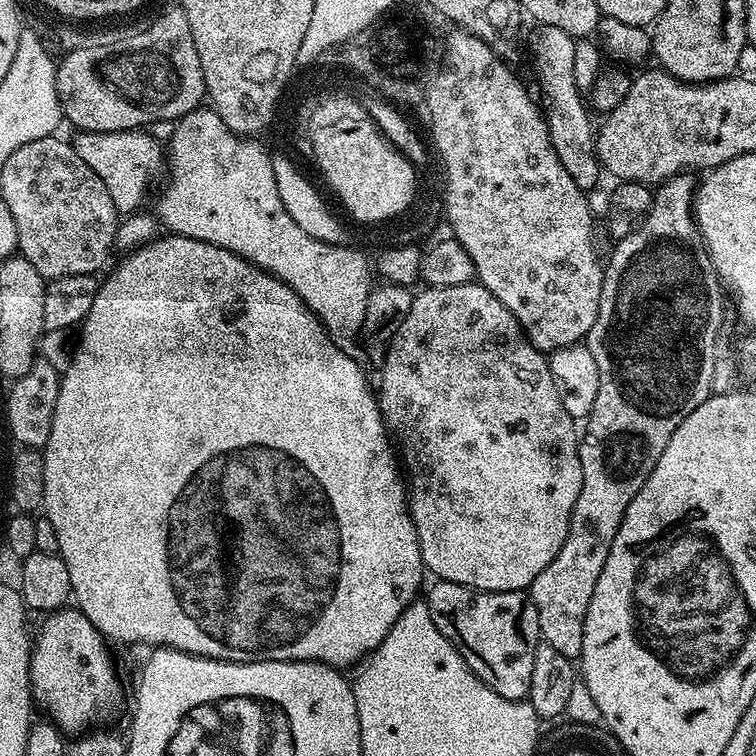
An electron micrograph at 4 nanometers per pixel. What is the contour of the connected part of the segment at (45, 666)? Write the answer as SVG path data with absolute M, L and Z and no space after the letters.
M65 606L59 612L45 615L43 620L40 633L37 636L35 633L32 640L28 667L33 701L44 707L48 715L45 717L50 718L61 733L83 733L91 720L98 719L120 700L120 680L116 677L116 664L108 653L109 641L75 606Z

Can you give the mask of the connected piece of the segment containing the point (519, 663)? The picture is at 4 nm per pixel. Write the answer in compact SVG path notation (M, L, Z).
M458 582L429 583L426 603L434 626L454 645L466 666L502 698L527 700L534 650L541 643L538 610L524 592L477 592Z

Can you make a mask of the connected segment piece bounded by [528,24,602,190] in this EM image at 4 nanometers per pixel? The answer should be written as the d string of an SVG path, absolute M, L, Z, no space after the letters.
M536 24L528 36L528 52L532 55L532 68L536 71L536 80L540 83L542 112L548 122L548 137L558 154L558 162L566 166L566 174L578 182L578 186L591 190L602 177L600 161L596 159L593 145L580 144L580 132L591 133L592 120L588 117L589 109L582 97L582 89L574 82L574 46L576 40L566 30L549 24Z

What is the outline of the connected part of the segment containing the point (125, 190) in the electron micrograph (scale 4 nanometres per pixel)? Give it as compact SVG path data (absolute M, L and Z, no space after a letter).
M133 130L130 132L81 132L77 131L75 133L76 137L71 137L70 143L73 148L75 148L77 154L82 158L82 162L86 162L86 166L90 166L90 170L94 170L94 174L98 174L98 178L102 178L103 184L106 186L106 190L110 193L110 199L114 202L114 206L116 207L117 213L120 214L132 214L137 211L141 207L140 204L144 200L144 195L148 192L148 183L151 182L152 179L155 178L156 175L161 175L162 169L166 164L166 152L162 147L161 141L156 140L153 137L147 135L144 130Z

